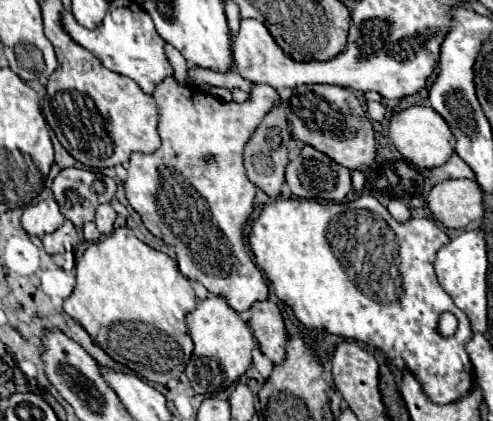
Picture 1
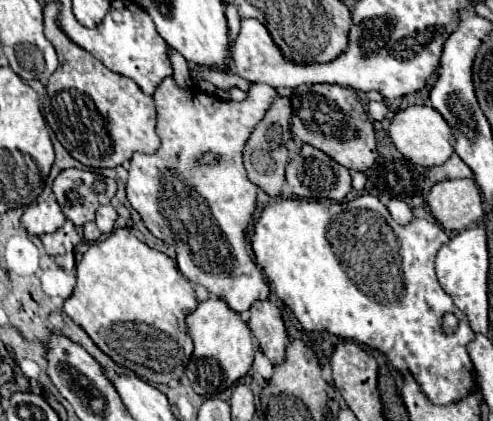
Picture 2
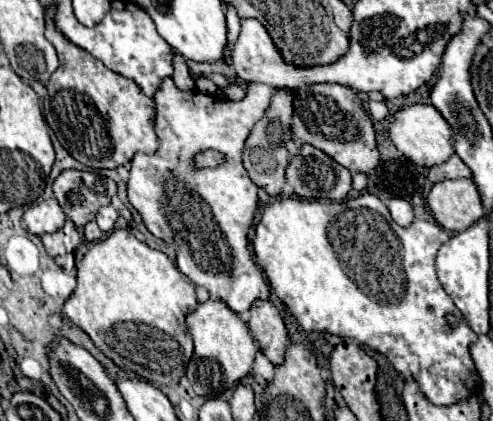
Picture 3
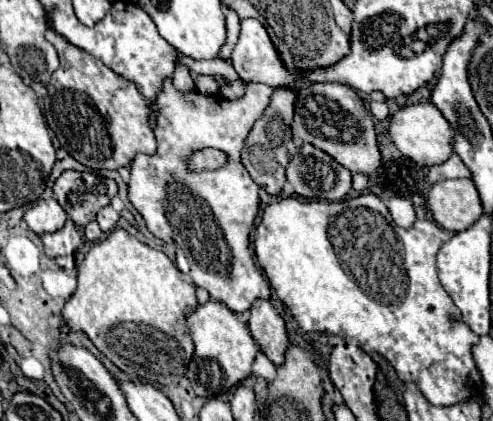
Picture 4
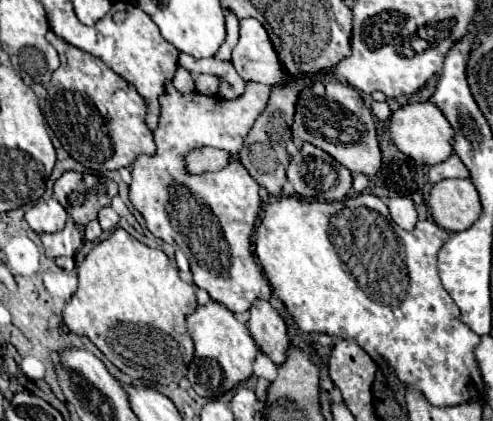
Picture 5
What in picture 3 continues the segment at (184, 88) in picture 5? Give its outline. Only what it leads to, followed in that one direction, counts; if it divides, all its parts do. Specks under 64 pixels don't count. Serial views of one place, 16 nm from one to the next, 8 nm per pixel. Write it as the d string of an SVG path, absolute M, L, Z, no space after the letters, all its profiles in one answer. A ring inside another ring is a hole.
M180 54L174 56L174 76L172 76L172 80L184 92L188 92L188 90L194 88L194 78L190 76L190 70L186 68L186 64L184 64L184 60L182 60Z

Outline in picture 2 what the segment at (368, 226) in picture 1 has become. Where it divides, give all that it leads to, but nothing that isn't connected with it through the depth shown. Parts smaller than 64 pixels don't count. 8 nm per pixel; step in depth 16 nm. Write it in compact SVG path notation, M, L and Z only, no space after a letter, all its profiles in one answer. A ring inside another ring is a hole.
M362 194L350 202L318 202L318 200L300 200L300 198L286 198L286 200L276 200L272 204L266 204L264 210L262 210L262 216L260 220L254 224L254 234L250 238L250 244L252 244L252 250L254 250L254 256L256 256L256 264L264 270L270 286L274 288L276 296L292 310L292 314L296 316L296 320L302 324L304 330L312 332L330 332L334 336L340 336L340 338L352 338L356 340L358 344L362 344L364 348L368 350L378 350L382 352L390 362L392 366L402 374L402 376L412 376L422 392L428 396L428 400L432 404L452 404L452 402L458 402L458 400L464 400L466 396L470 396L472 392L476 392L476 372L474 372L474 364L472 364L472 358L468 354L468 344L476 338L476 334L472 332L472 328L468 326L468 322L464 320L464 314L454 306L452 298L442 290L438 278L436 278L436 270L434 270L434 260L436 260L436 252L438 248L444 244L446 232L436 224L436 222L430 222L430 220L412 220L408 226L400 226L392 220L388 208L372 194ZM444 314L456 314L458 316L458 326L454 332L446 334L444 328L442 328L442 320L444 320Z

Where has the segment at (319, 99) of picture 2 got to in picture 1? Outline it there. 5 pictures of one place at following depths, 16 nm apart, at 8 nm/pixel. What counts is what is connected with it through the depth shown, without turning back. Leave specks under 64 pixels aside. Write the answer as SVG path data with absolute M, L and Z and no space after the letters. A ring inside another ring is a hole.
M330 84L298 86L292 90L290 106L294 138L328 154L332 160L336 160L340 166L348 170L366 170L374 164L376 160L374 128L352 90Z

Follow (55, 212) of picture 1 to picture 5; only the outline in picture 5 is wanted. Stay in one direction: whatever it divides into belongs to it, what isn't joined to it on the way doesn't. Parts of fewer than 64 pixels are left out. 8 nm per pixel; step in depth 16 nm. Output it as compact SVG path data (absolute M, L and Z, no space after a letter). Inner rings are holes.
M48 198L48 200L38 200L38 203L24 214L24 220L36 234L60 232L64 230L68 214L56 198Z

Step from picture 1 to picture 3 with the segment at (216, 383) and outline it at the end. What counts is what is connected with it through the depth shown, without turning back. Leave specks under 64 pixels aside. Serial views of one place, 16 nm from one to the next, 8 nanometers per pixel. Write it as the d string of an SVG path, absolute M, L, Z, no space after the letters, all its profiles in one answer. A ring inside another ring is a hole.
M210 298L198 304L198 308L186 316L186 324L194 340L194 356L186 368L186 376L198 396L218 396L250 374L258 346L248 326L224 302Z

